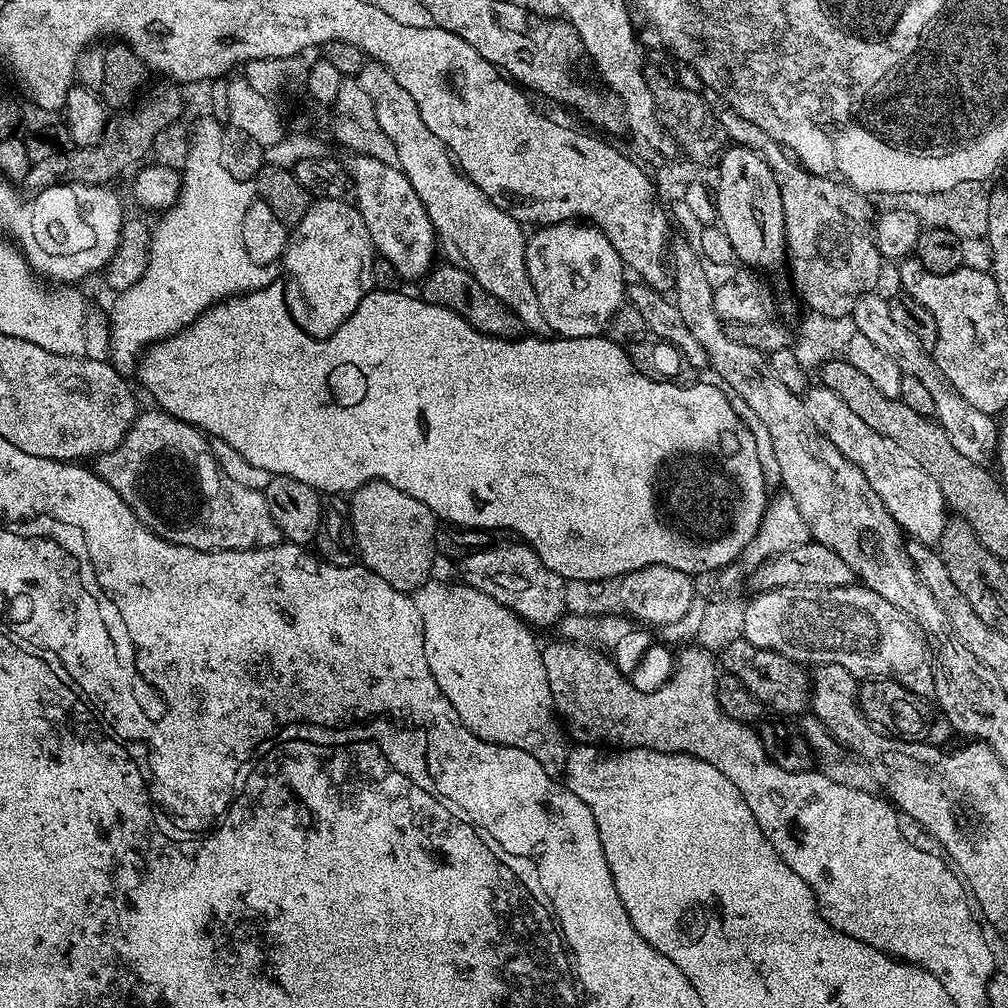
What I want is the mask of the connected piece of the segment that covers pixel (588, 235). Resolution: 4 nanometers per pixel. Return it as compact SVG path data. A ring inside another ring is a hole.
M561 222L537 227L536 232L527 237L524 253L528 256L528 273L532 275L532 285L540 299L544 323L553 328L560 338L586 338L601 335L612 321L612 315L620 311L624 300L624 272L626 265L618 250L602 234L600 229L584 222Z

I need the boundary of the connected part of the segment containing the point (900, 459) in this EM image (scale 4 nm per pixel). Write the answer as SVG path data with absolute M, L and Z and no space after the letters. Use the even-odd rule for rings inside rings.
M823 386L809 387L806 403L814 426L818 426L820 433L842 450L850 463L862 470L866 482L870 482L870 490L882 498L886 510L900 523L901 529L912 540L939 545L946 523L946 505L938 482L934 482L934 478L930 478L930 474L926 474L926 470L922 470L922 466L918 466L898 442L890 442L890 438L878 434L878 430L866 426L866 422L862 422L862 418L858 418L858 414L854 414L834 390Z

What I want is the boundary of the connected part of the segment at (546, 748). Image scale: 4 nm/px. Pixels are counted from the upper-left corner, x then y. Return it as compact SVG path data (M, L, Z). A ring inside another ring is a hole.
M430 578L416 589L414 599L422 618L426 666L430 666L434 682L438 682L442 694L450 706L454 706L460 721L478 738L507 748L526 750L530 758L538 758L538 766L542 766L546 774L553 778L563 777L570 740L550 694L544 653L541 645L536 645L536 636L532 633L535 631L511 608L502 606L490 598L490 594L463 582L439 584L436 578Z

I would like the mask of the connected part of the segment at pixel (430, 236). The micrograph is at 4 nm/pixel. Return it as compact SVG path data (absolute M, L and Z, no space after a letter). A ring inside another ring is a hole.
M356 156L353 161L352 166L350 164L350 178L354 183L354 194L356 190L354 200L362 214L362 222L366 222L366 230L370 230L373 249L379 255L390 258L394 270L398 270L398 274L405 281L416 280L419 276L426 275L428 267L432 264L432 255L438 252L438 237L428 211L422 206L414 186L410 186L404 173L392 164L383 164L369 156Z

